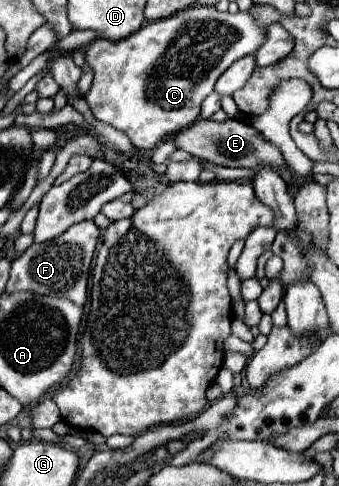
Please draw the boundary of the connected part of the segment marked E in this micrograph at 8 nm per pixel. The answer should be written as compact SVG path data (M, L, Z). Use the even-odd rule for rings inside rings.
M212 119L196 121L192 127L176 133L172 139L178 145L178 149L184 149L194 157L200 157L204 161L210 161L222 167L256 167L260 163L266 163L270 167L280 167L286 163L274 145L270 145L248 123L238 119L226 119L224 123L214 123Z

